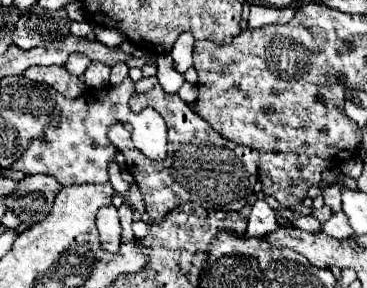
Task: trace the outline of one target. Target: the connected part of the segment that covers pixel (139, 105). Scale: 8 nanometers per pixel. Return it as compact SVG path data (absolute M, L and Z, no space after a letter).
M158 83L154 85L152 91L140 95L134 93L130 99L130 111L138 113L144 107L154 107L166 121L168 125L168 157L164 161L152 161L148 157L144 157L130 139L130 133L126 133L126 127L116 121L110 129L108 129L108 139L112 141L112 145L126 157L126 167L130 171L130 175L134 177L136 185L140 187L142 195L144 195L144 203L146 203L146 211L150 215L150 221L160 221L164 219L164 215L172 209L176 209L178 205L184 203L196 203L206 211L240 211L244 205L248 205L250 197L254 195L254 183L258 181L258 165L260 165L260 153L252 147L244 147L238 143L228 141L226 137L222 137L218 131L214 131L200 115L196 115L176 93L166 93Z

